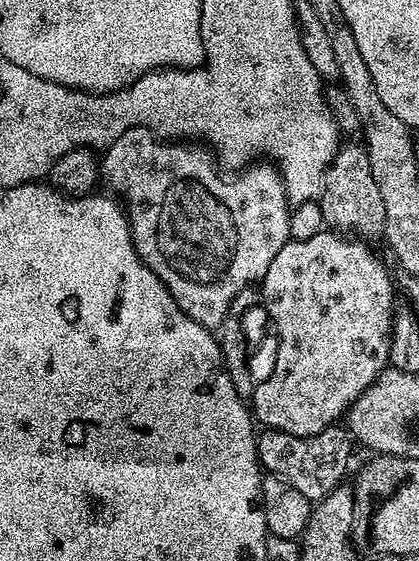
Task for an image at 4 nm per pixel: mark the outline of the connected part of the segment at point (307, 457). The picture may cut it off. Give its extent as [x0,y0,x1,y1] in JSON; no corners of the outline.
[257,427,352,503]

